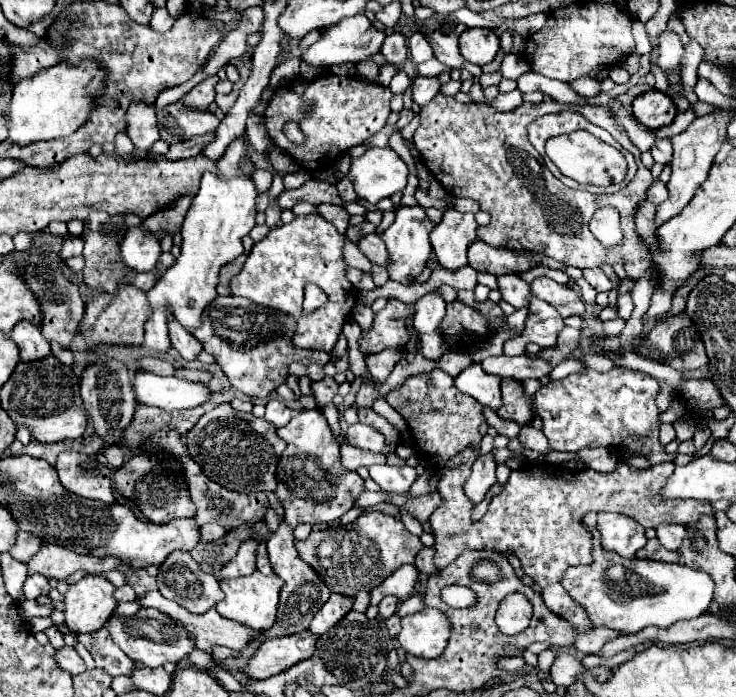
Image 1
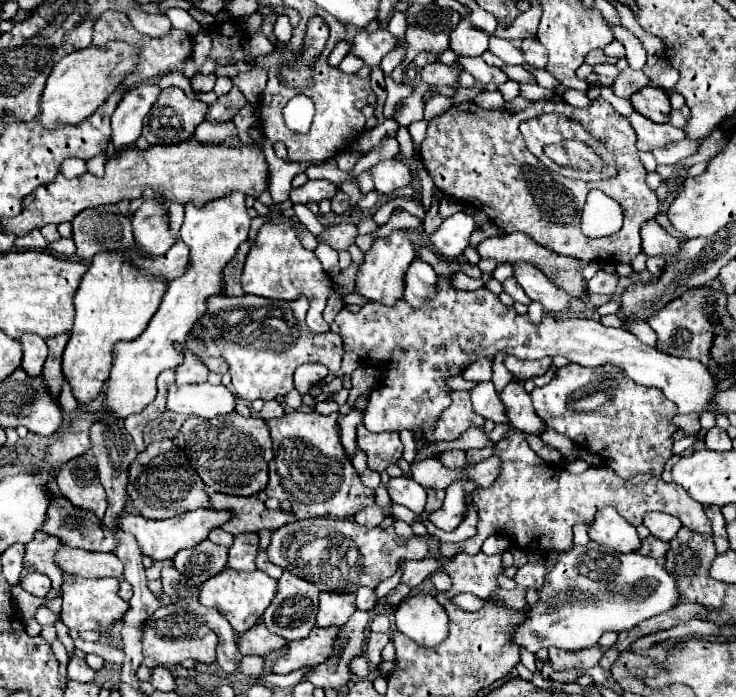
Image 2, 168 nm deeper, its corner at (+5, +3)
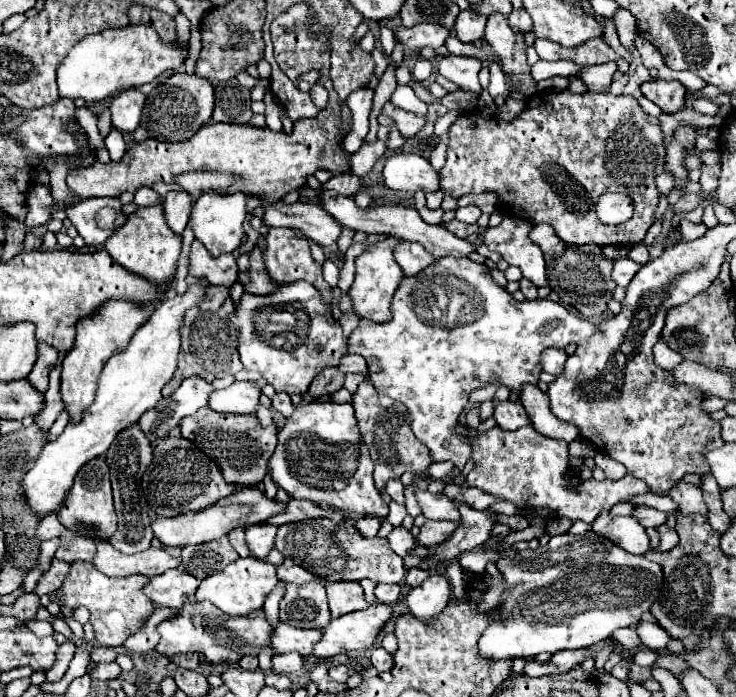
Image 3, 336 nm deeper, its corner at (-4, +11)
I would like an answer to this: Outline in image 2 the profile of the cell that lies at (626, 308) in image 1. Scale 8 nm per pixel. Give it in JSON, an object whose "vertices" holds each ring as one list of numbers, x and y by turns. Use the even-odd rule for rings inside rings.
{"vertices":[[634,320,633,322,626,322,624,327,635,334,644,344,652,347,657,346,657,335,647,322]]}

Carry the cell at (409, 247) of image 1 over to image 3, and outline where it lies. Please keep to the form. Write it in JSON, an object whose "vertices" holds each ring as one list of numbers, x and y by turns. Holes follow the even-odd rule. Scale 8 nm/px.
{"vertices":[[386,236,376,242,372,242,358,258,356,258,356,280,350,288,350,296,354,300,354,312,356,316,366,316,376,322,386,322,392,316,392,296,396,288,400,286,404,272,394,260,394,250,400,244,400,238]]}

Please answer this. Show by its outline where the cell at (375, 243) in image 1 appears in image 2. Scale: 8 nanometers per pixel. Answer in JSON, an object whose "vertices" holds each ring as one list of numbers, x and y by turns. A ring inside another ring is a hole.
{"vertices":[[341,222,337,226,325,226,323,232,317,236,317,242,329,244,333,250,347,250,351,242,355,242,357,236,357,228,353,224]]}

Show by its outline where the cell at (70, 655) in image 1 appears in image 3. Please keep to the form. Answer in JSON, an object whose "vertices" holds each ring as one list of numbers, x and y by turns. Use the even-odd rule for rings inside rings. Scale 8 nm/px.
{"vertices":[[92,662,90,678,92,680,112,680,120,676,120,666,116,662]]}

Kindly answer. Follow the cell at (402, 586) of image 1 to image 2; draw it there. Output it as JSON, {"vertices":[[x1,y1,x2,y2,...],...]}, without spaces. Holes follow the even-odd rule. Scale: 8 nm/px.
{"vertices":[[423,558,423,560,407,560,403,566,403,580,407,586,415,588,419,586,425,578,435,574,443,566,443,560,439,558]]}

